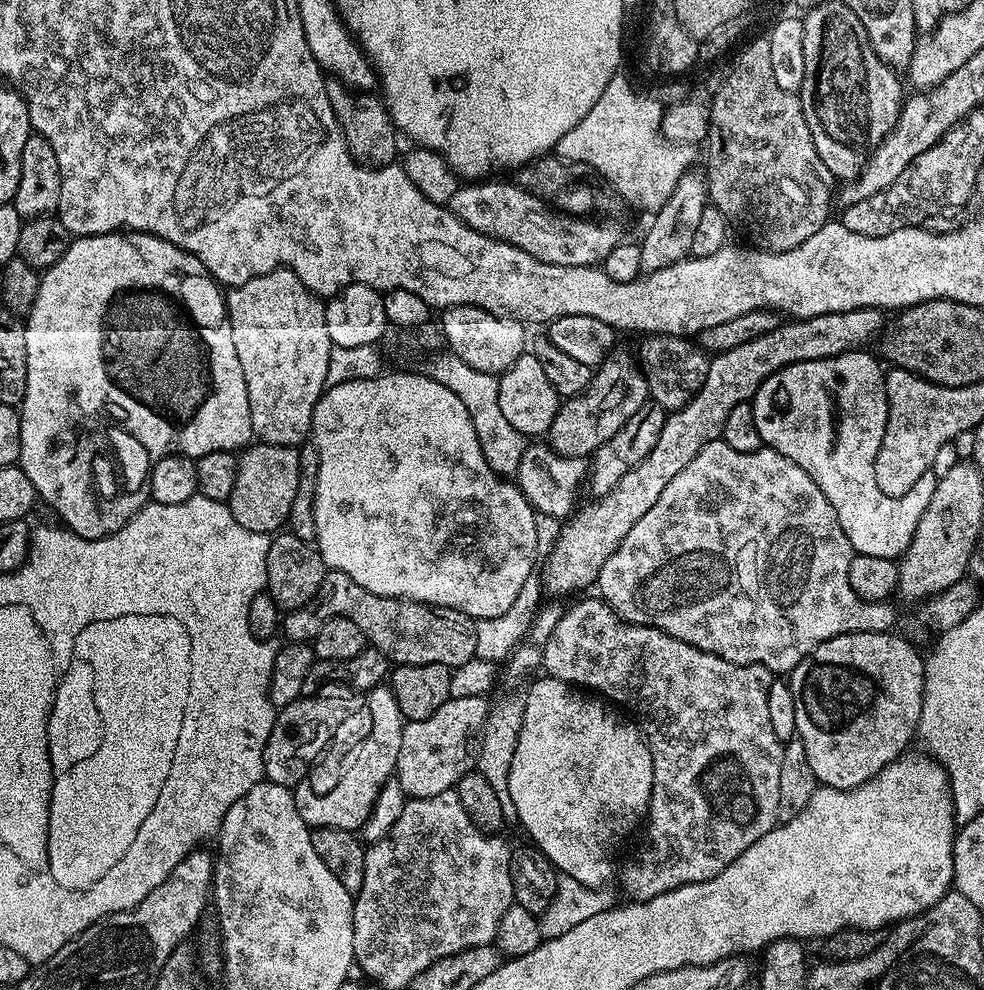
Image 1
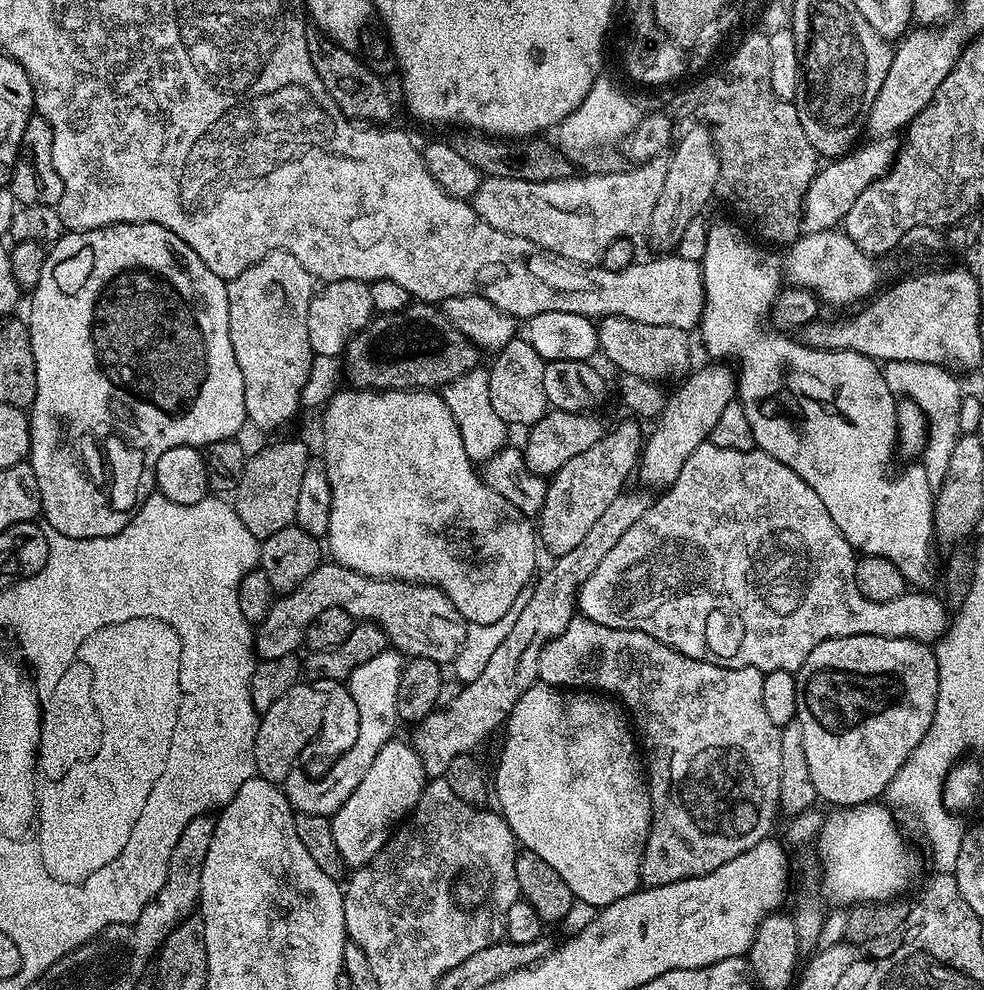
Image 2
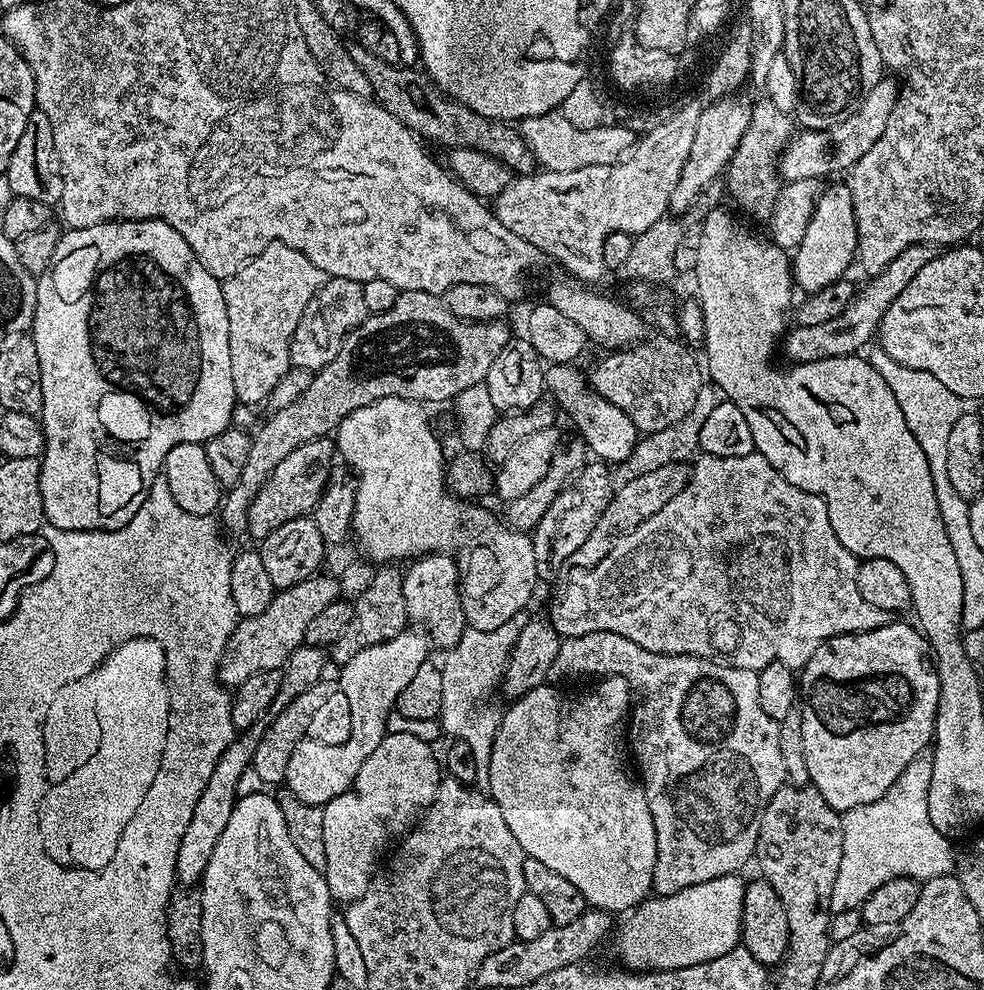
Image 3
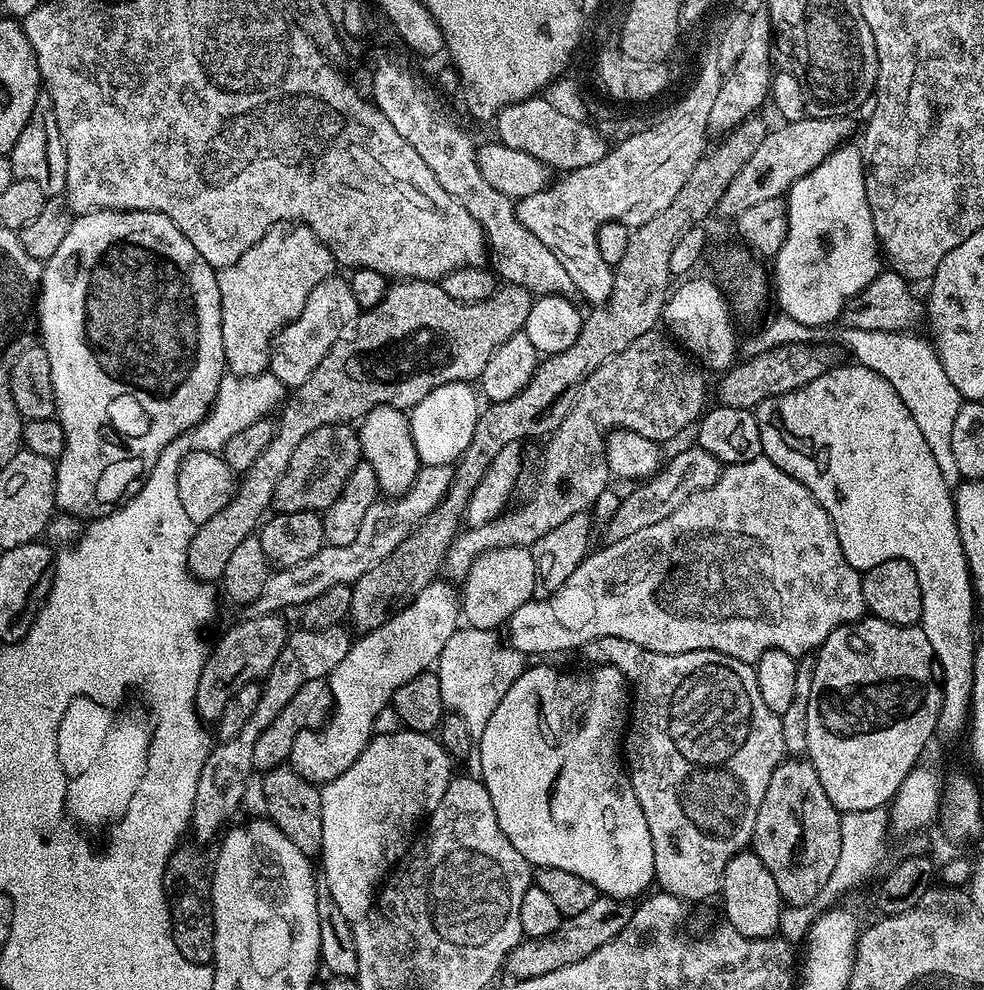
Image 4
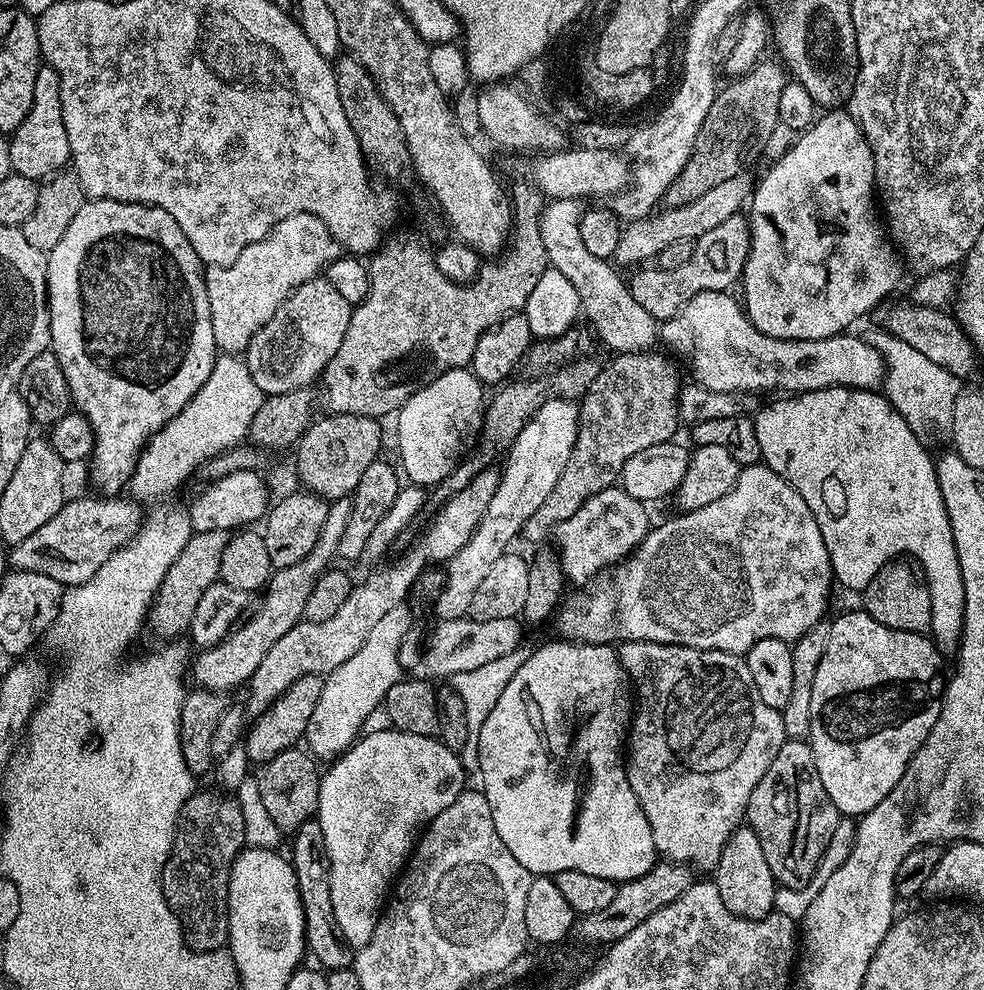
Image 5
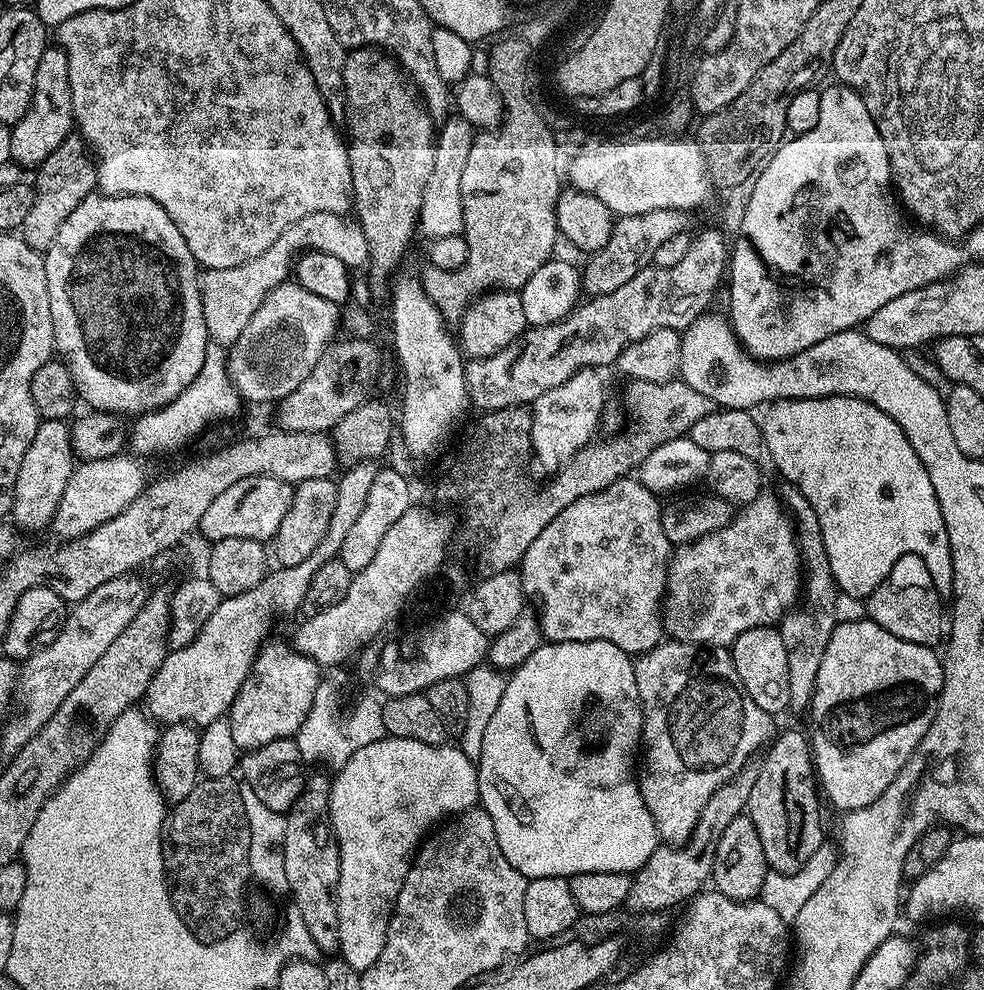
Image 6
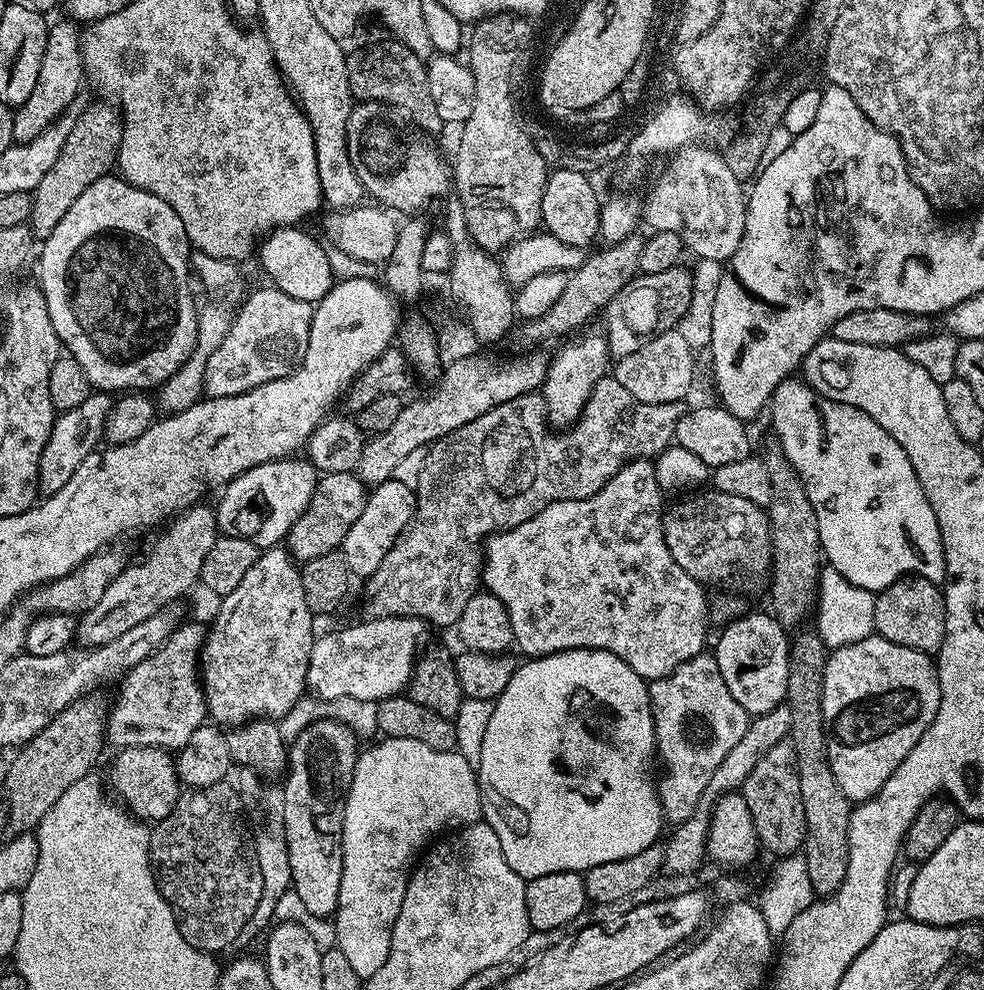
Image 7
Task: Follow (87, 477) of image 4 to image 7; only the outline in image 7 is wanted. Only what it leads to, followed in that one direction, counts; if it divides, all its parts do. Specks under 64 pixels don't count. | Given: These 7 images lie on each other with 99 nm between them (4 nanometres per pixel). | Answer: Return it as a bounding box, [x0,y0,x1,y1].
[38,174,198,394]

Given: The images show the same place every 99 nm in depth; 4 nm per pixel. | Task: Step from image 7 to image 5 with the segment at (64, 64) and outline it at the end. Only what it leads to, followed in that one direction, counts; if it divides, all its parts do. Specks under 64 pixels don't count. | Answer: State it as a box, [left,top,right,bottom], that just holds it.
[8,66,70,182]

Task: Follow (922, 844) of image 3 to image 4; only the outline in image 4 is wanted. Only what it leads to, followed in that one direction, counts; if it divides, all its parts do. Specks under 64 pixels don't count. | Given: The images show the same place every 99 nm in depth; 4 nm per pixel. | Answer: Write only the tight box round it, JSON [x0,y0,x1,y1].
[779,808,890,946]

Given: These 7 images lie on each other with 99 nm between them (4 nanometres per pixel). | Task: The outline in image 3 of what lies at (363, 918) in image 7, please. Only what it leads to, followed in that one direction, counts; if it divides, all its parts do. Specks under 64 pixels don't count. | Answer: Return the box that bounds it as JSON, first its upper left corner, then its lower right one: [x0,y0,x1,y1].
[322,733,442,906]

